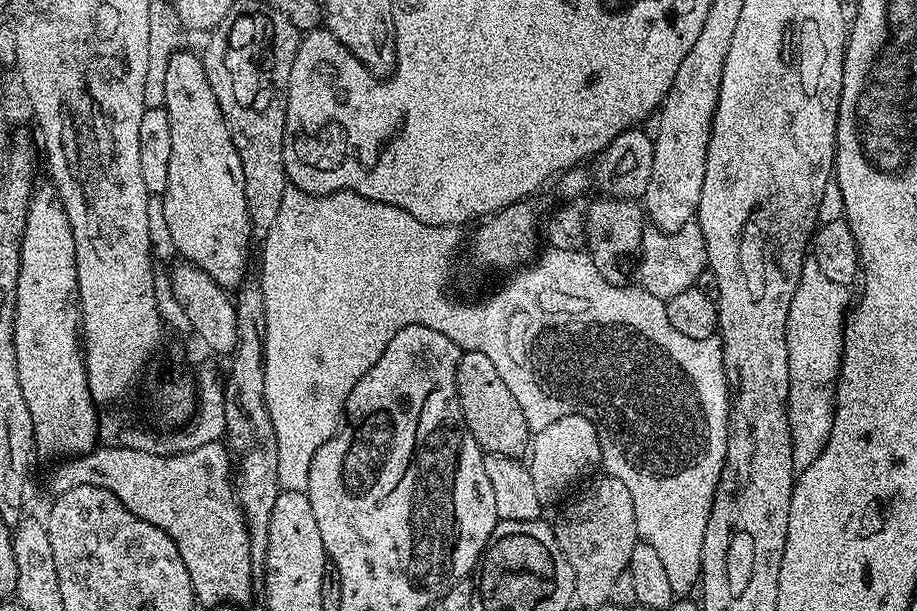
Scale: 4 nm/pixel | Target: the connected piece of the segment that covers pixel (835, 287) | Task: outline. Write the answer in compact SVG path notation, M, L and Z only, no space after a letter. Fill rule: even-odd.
M805 259L802 274L798 282L798 290L794 290L794 298L790 302L788 321L786 322L786 346L788 347L788 425L792 435L792 462L802 470L818 458L820 451L828 444L828 435L832 429L834 413L834 389L840 375L840 355L844 353L844 321L850 308L849 289L838 282L830 282L822 270L818 270L818 262Z

